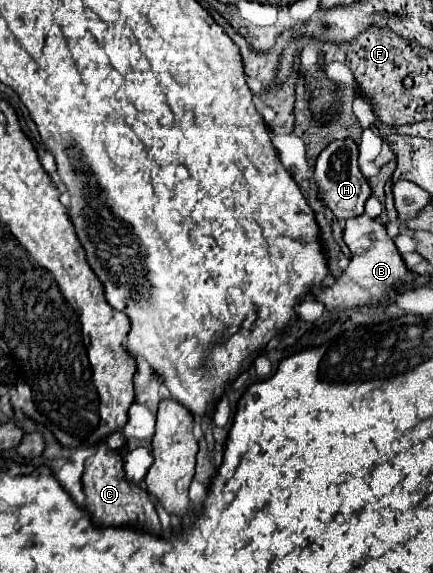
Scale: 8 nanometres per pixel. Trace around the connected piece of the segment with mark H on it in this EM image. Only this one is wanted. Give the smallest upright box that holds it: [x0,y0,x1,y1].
[316,139,372,221]

